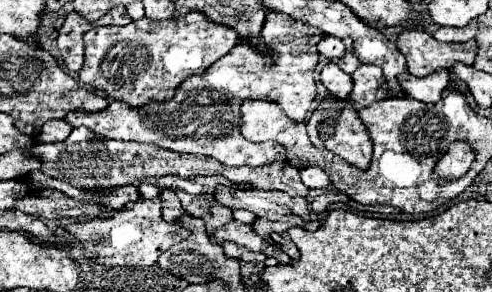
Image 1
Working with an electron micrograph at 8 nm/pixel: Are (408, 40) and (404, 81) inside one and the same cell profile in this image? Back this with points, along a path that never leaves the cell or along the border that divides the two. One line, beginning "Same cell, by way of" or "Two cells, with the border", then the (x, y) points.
Two cells, with the border (408, 72), (411, 72), (415, 77), (421, 78), (427, 77), (431, 73), (441, 72), (442, 70), (451, 71)

